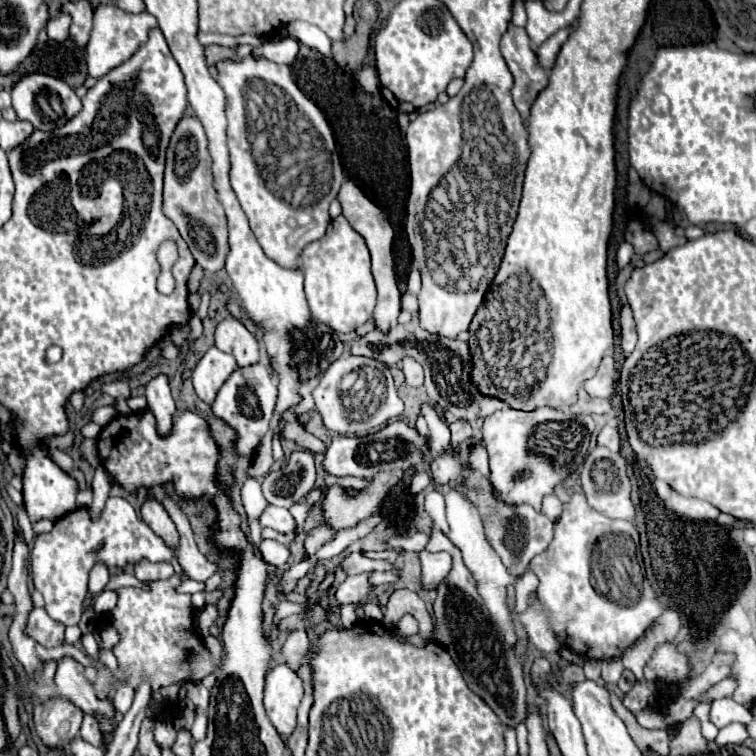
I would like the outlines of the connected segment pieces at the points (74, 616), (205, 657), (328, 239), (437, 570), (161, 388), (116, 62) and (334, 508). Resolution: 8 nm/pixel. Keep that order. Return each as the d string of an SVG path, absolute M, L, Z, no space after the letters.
M110 496L98 518L90 512L90 508L76 508L76 510L68 512L66 516L62 516L60 520L56 520L54 528L50 532L38 534L34 540L34 546L30 550L30 570L32 570L32 580L34 580L36 590L42 592L42 596L44 596L44 602L46 602L44 608L46 608L48 616L62 622L64 626L74 626L80 622L82 604L88 594L88 574L94 564L106 564L108 570L130 570L140 560L168 560L170 562L172 556L174 556L174 552L168 546L164 546L162 538L158 538L148 528L148 524L144 524L136 516L134 508L130 508L130 504L124 498Z
M172 576L164 582L150 582L148 592L140 588L118 590L120 600L118 606L110 612L108 622L112 622L120 632L122 640L114 648L114 656L118 658L118 666L128 674L128 684L132 688L138 688L144 676L150 678L152 690L182 680L198 682L216 668L210 652L204 648L202 640L192 632L194 610L190 604L190 594L178 594L178 584L180 578Z
M344 216L334 218L326 234L304 248L300 262L308 306L316 320L336 332L352 332L372 316L376 306L376 284L370 270L370 252L364 238Z
M448 552L420 554L420 562L422 562L422 584L426 588L436 588L452 566L452 558Z
M158 374L146 384L146 400L148 400L148 410L152 410L152 414L156 416L158 432L168 434L172 430L172 416L176 414L176 406L170 394L166 374Z
M98 4L98 8L94 10L92 36L86 46L88 76L102 78L108 70L120 66L124 60L128 60L138 50L138 46L146 42L148 30L152 26L156 26L156 18L148 12L130 14L130 12L124 12L122 8L118 8L116 4Z
M402 470L378 472L372 478L372 484L364 488L358 496L346 496L344 488L330 486L322 496L322 522L340 532L354 528L362 520L370 518L372 512L380 506L388 490L402 478Z

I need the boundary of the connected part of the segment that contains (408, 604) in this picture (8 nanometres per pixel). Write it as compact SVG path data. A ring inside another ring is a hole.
M394 590L388 598L386 608L388 608L384 614L386 624L392 624L392 622L396 624L404 614L412 614L420 622L420 636L428 638L428 634L434 630L434 624L430 620L430 614L424 602L418 598L418 594L410 590Z

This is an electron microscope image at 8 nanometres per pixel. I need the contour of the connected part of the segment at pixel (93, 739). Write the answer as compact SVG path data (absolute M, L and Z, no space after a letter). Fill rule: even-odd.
M88 714L84 716L82 728L80 728L80 736L90 744L100 746L100 724L98 724L98 720L94 716L88 716Z

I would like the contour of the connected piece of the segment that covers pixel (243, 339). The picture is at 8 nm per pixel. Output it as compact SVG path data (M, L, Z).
M234 316L224 318L216 326L216 348L236 358L238 366L248 366L260 360L260 344Z

